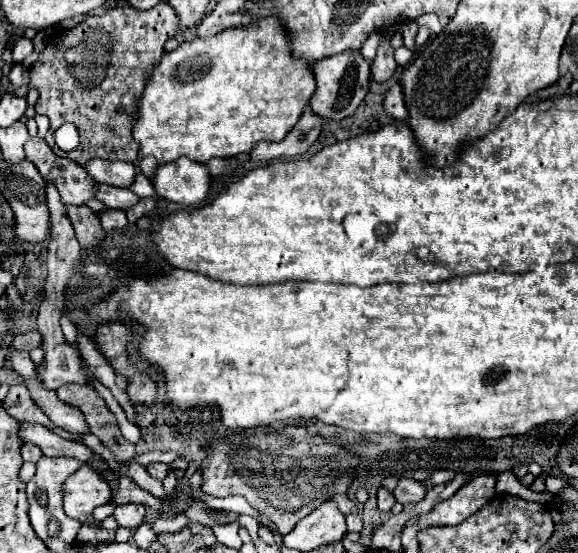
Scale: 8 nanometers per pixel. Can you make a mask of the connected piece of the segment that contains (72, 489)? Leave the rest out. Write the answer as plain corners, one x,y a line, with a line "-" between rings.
82,466
64,482
62,500
66,516
86,524
96,506
110,502
110,486
90,466

